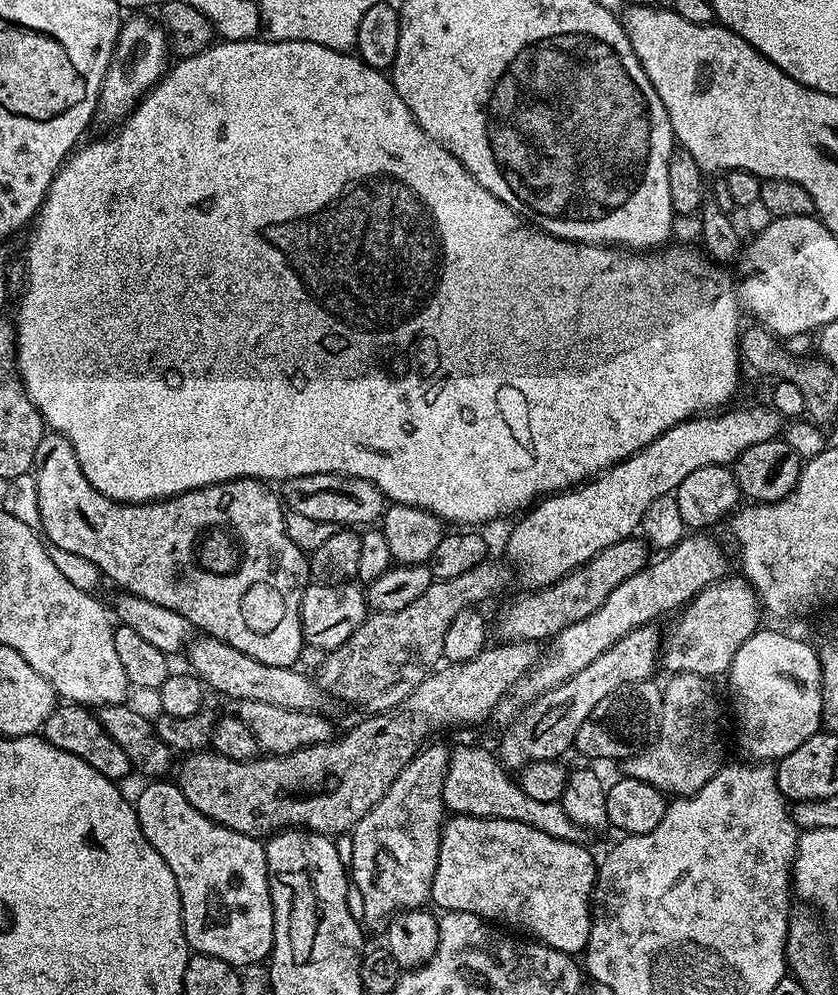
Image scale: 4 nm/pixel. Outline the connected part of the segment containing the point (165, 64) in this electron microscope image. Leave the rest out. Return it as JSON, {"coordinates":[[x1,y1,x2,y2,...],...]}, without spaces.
{"coordinates":[[144,14,129,16,132,17,121,23,116,49,112,51,112,60,102,78,100,97,96,103,99,119,123,121,170,67,168,37,163,27,155,19,147,20]]}

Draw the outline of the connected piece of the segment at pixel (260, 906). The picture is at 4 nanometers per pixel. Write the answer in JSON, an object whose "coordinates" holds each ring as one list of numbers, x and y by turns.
{"coordinates":[[164,782,145,783,148,785,141,790,140,797,135,797,134,807,136,809,138,822,142,826,142,834,146,834,146,838,150,842,150,846,154,846,154,850,158,850,158,854,162,854,162,858,166,862,166,866,170,866,170,874,174,874,174,882,178,882,180,909,184,915,184,937,188,939,189,949,191,949,193,953,201,956,222,958,222,962,231,964,240,970,244,970,244,967,246,967,247,964,256,964,259,960,267,961,272,955,272,949,277,943,277,940,276,912,272,909,272,888,268,885,268,880,270,881,270,873,268,871,268,863,266,862,266,854,264,853,264,844,261,843,257,837,247,836,246,834,238,834,226,826,215,824,208,816,204,816,198,810,194,810,194,806,190,806,190,802,182,794,182,790,175,783,160,783]]}

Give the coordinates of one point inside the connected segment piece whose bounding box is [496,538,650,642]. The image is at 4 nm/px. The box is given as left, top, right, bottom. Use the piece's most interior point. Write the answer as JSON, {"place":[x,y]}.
{"place":[541,614]}

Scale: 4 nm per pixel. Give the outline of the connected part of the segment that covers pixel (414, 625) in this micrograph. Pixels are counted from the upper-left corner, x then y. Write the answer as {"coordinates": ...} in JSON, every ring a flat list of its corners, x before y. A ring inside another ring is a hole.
{"coordinates":[[495,558,484,560,474,570,466,570,459,578,446,578,445,580,433,579,426,591,410,606,403,610,393,612,372,612,354,630,354,634,342,646,325,655,324,661,318,667,318,683,320,688,329,697,336,700,345,700,356,708,365,708,363,711,368,714,385,712,398,702,407,698,413,690,420,685,427,676,441,663,444,654,444,643,446,642,446,630,450,630,450,622,458,618,463,608,480,606,483,600,496,596,512,580,512,572,504,564,499,564]]}

